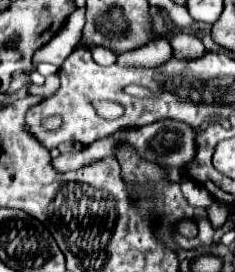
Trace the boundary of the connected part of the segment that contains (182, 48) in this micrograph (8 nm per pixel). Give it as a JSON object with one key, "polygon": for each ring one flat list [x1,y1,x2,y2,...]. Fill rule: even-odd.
{"polygon":[[178,32,170,38,170,44,172,44,172,50,176,52,176,56,186,56,188,60,190,60,190,56,202,56,202,52,206,52,200,38,196,38,192,34]]}

